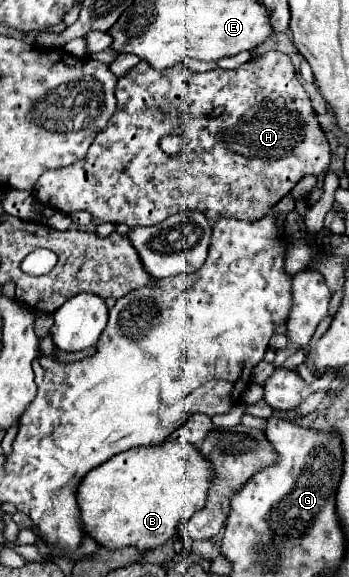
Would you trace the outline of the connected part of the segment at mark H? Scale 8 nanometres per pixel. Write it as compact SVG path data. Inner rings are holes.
M266 52L262 56L252 56L242 68L238 70L208 70L208 72L192 72L186 64L176 64L176 66L170 66L166 70L154 70L148 62L140 62L138 66L132 68L132 72L126 72L122 78L118 78L118 84L116 84L116 100L118 100L118 112L110 118L110 124L96 136L94 144L90 146L88 154L84 160L78 160L78 164L70 164L66 168L60 168L60 170L46 170L40 178L38 178L38 188L34 184L34 196L38 196L38 200L50 208L56 208L64 214L72 214L72 212L78 212L78 210L88 210L92 212L96 224L100 222L112 222L112 224L118 224L118 222L124 222L128 224L130 228L134 226L154 226L154 224L160 224L164 218L168 218L170 214L176 214L176 212L182 212L182 210L198 210L202 212L210 222L216 222L220 218L236 218L236 220L244 220L244 222L256 222L260 220L262 216L266 216L286 194L290 194L290 190L308 174L312 176L320 176L320 174L326 174L330 170L330 144L328 144L328 138L326 134L322 132L320 124L318 124L318 118L314 116L314 108L312 108L312 102L304 90L304 86L300 84L300 80L296 78L296 72L294 72L294 66L290 62L290 58L284 54L284 52ZM216 106L222 106L222 114L216 118L216 120L210 120L208 114L212 112L212 108ZM168 134L180 134L184 136L186 144L182 148L180 154L164 154L158 146L160 138L162 136L168 136Z

